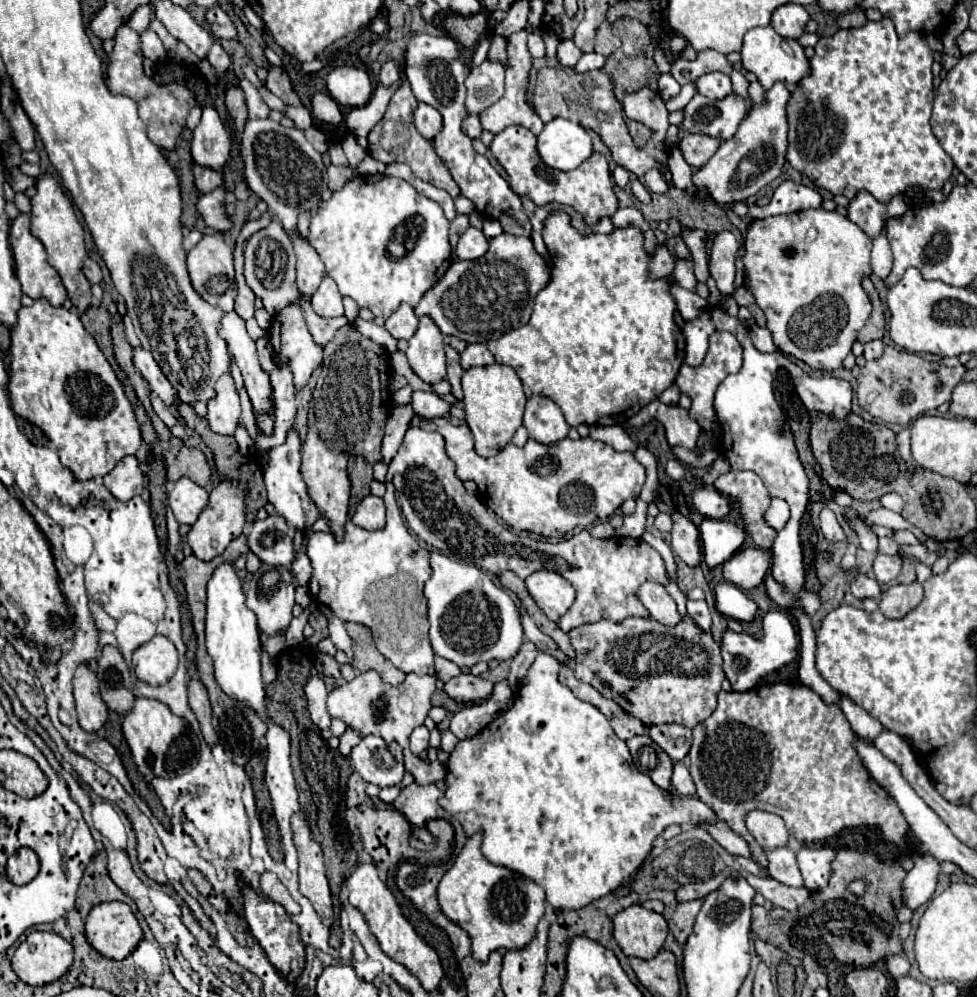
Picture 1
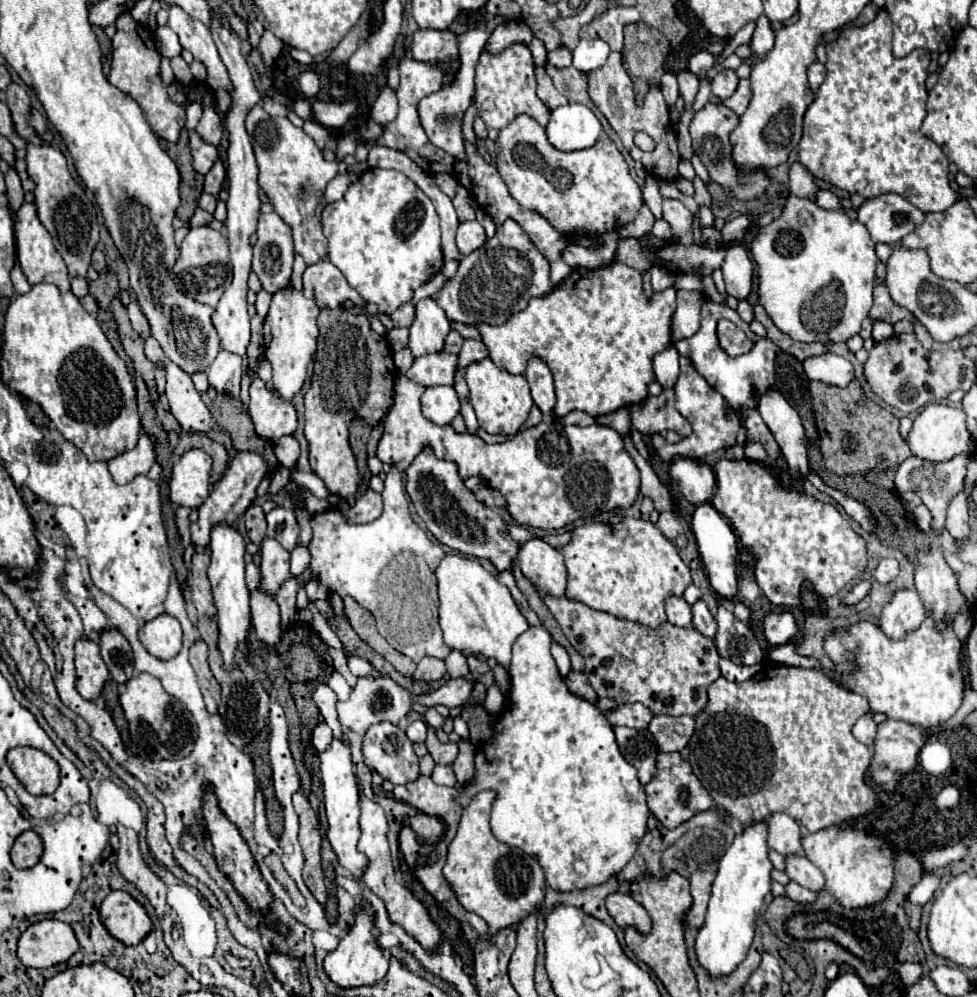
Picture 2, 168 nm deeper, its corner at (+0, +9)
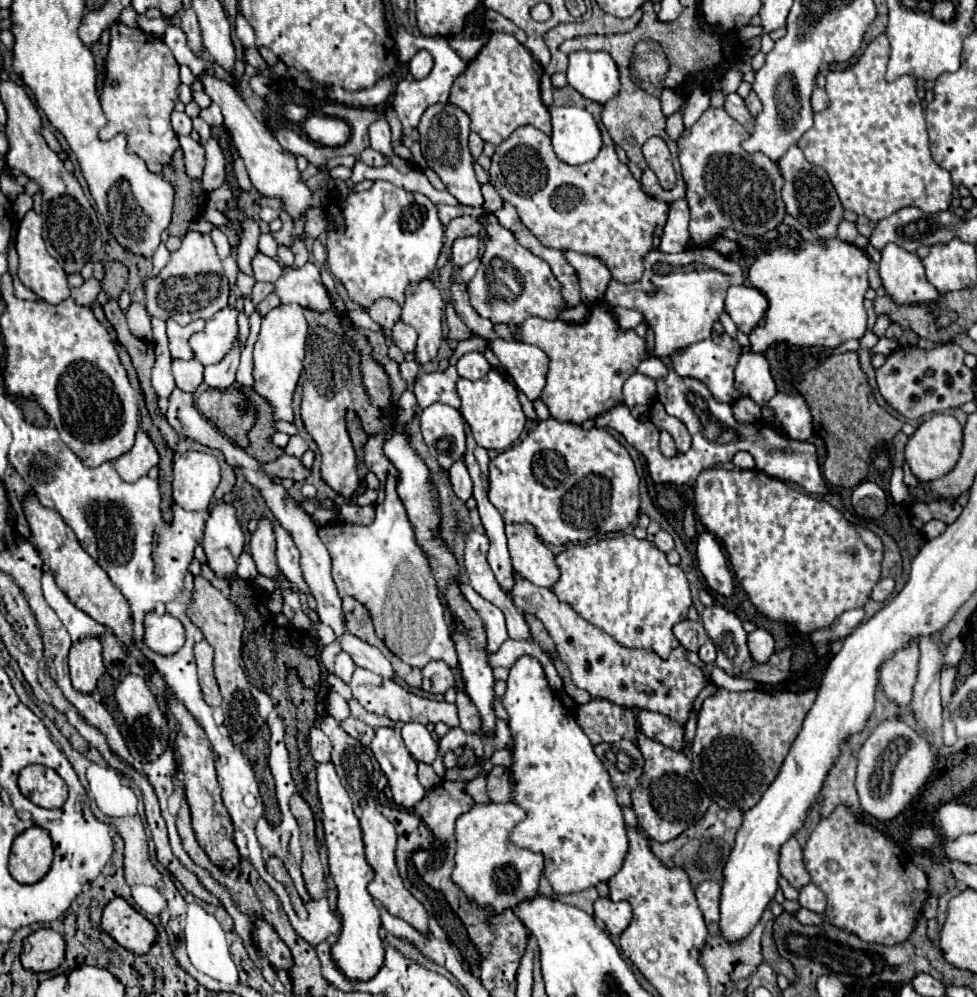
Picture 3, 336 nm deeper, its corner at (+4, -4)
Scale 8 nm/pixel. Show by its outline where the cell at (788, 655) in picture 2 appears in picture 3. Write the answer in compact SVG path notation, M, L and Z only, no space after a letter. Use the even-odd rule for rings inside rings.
M754 630L748 634L748 648L758 664L768 662L768 636L770 634L766 630Z

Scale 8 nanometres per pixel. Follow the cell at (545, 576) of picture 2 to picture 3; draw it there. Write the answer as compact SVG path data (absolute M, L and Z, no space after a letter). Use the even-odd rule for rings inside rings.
M508 524L506 536L514 572L532 584L552 590L560 572L554 554L536 536L534 528L528 524Z

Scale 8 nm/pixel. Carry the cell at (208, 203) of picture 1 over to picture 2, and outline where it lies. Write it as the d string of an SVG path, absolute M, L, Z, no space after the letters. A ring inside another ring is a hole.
M218 159L212 169L206 173L206 181L204 181L204 191L210 193L210 195L218 195L220 189L222 189L222 183L226 179L226 169L224 169L224 163Z

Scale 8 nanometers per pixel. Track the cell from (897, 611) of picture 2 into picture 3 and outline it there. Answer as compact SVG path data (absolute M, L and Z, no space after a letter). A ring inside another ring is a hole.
M918 644L900 648L890 660L884 660L880 670L880 682L886 696L898 706L906 706L912 700L912 688L918 674Z

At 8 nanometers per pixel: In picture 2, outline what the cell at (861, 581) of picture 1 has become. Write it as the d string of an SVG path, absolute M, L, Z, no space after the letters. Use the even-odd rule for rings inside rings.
M860 581L858 585L854 585L854 587L846 593L846 597L842 599L842 603L844 603L844 605L856 605L858 601L862 601L862 599L868 595L868 591L870 591L870 583L868 583L868 581Z

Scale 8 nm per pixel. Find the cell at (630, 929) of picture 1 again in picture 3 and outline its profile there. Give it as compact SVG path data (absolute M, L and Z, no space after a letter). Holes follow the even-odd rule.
M598 898L594 902L594 914L598 920L602 920L612 936L620 936L630 920L632 920L632 908L628 902L612 902L610 898Z

